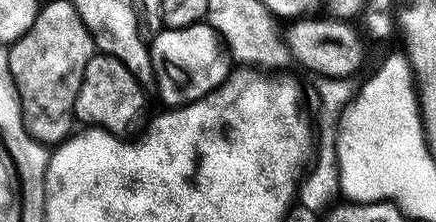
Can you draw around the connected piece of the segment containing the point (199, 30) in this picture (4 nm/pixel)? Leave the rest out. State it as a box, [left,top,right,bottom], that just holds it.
[150,23,230,106]

